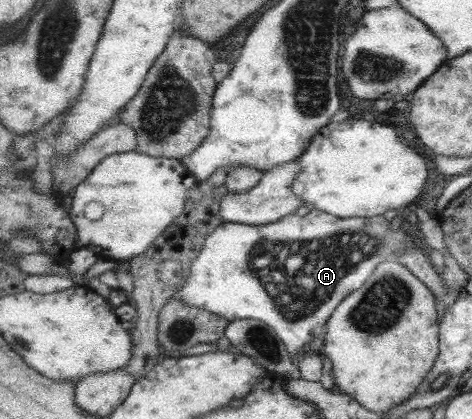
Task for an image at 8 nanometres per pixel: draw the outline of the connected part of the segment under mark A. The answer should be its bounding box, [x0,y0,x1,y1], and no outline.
[178,208,414,362]

